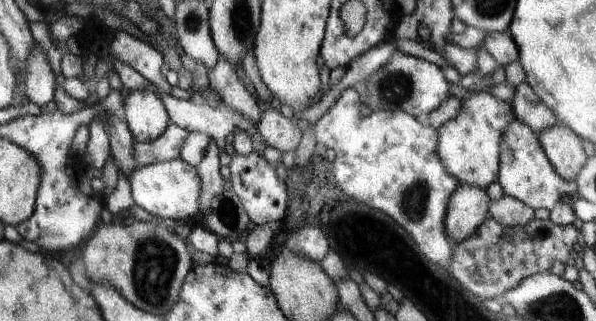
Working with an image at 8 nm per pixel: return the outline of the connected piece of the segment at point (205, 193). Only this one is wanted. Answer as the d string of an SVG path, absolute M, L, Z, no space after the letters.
M211 138L206 149L205 157L196 167L201 180L201 199L199 200L199 212L205 215L210 208L213 198L220 194L226 186L220 175L219 151L216 142Z

